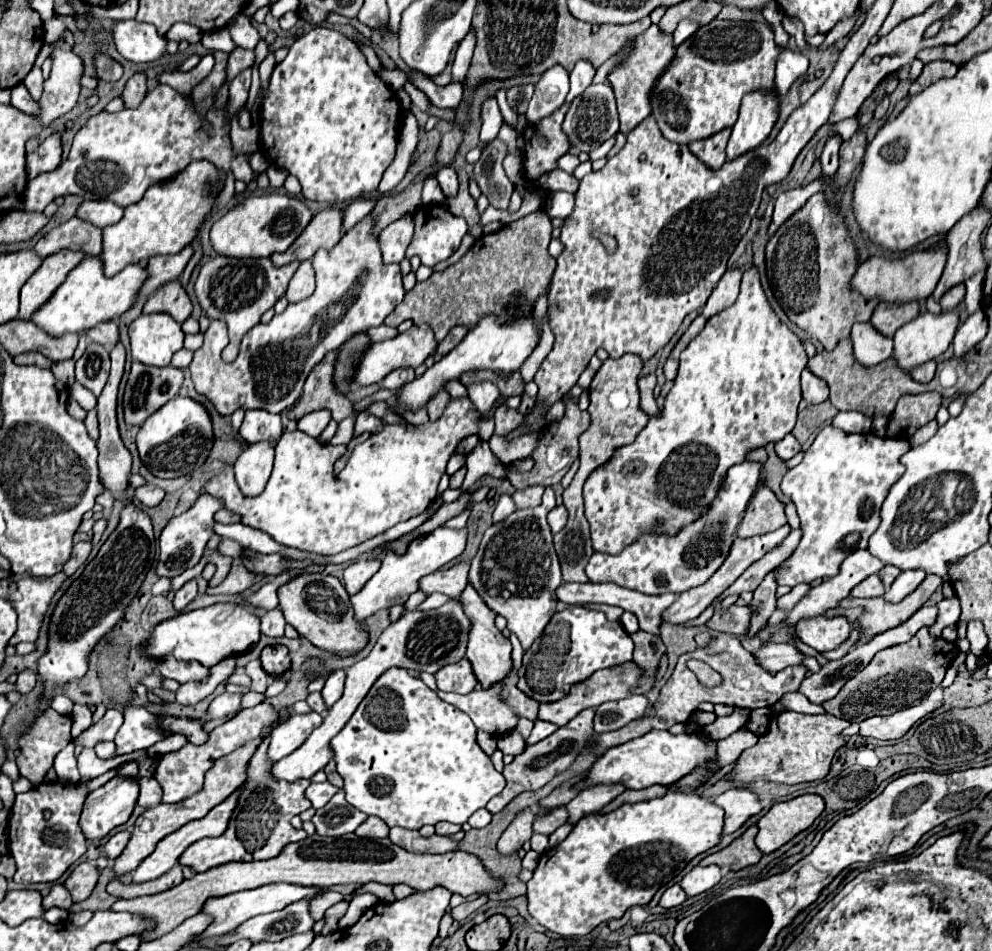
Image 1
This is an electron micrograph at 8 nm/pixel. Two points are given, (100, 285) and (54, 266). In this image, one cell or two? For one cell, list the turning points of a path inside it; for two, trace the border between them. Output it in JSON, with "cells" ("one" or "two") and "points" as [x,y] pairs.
{"cells":"two","points":[[32,320],[32,316],[49,301],[53,293],[65,282],[69,273],[86,256]]}

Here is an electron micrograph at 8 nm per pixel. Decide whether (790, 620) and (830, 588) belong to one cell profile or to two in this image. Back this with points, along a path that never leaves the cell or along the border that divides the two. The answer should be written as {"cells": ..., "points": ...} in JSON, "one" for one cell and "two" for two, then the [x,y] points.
{"cells":"one","points":[[813,606]]}

